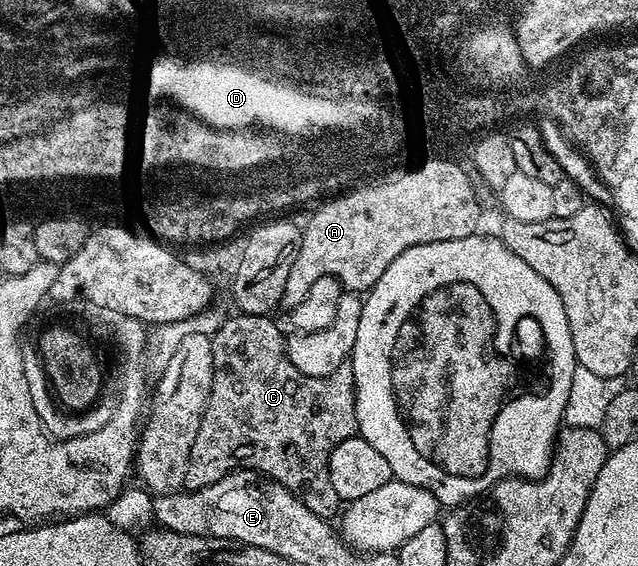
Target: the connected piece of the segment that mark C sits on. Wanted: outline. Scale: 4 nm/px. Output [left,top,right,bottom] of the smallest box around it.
[183,314,359,520]

